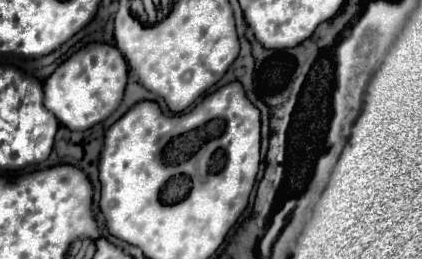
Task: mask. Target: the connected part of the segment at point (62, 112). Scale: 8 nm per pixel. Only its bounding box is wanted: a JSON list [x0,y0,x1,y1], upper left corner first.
[44,42,127,130]

